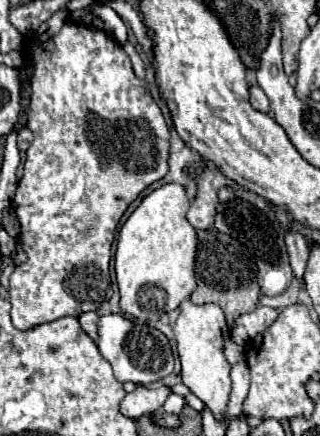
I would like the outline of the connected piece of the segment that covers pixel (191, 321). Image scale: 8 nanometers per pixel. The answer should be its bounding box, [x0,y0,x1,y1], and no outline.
[174,300,230,416]

